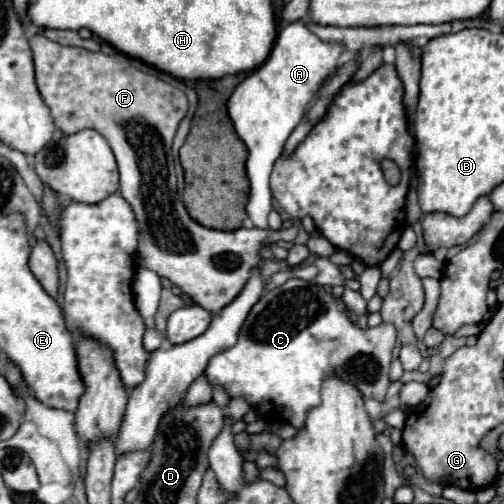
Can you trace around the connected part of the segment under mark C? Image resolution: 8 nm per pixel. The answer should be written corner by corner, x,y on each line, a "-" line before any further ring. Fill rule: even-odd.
293,277
285,285
265,293
253,305
239,331
237,343
211,357
207,365
207,377
211,383
223,385
231,397
245,395
261,417
277,423
289,423
295,429
303,429
307,413
321,403
319,391
323,377
329,371
335,373
339,379
355,385
365,399
385,399
387,387
391,385
389,367
393,347
395,327
391,323
361,329
347,317
347,307
341,297
335,297
331,291
325,291
325,287
317,285
315,281
303,281

